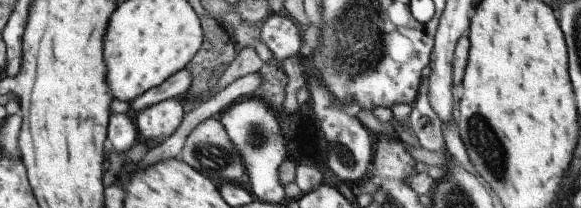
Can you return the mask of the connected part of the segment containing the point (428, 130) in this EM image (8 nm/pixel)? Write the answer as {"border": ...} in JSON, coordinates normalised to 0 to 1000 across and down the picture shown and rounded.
{"border":[[[731,341],[718,418],[716,481],[709,500],[701,582],[725,707],[738,726],[762,731],[764,678],[759,649],[759,577],[738,510],[735,481],[737,346]]]}

